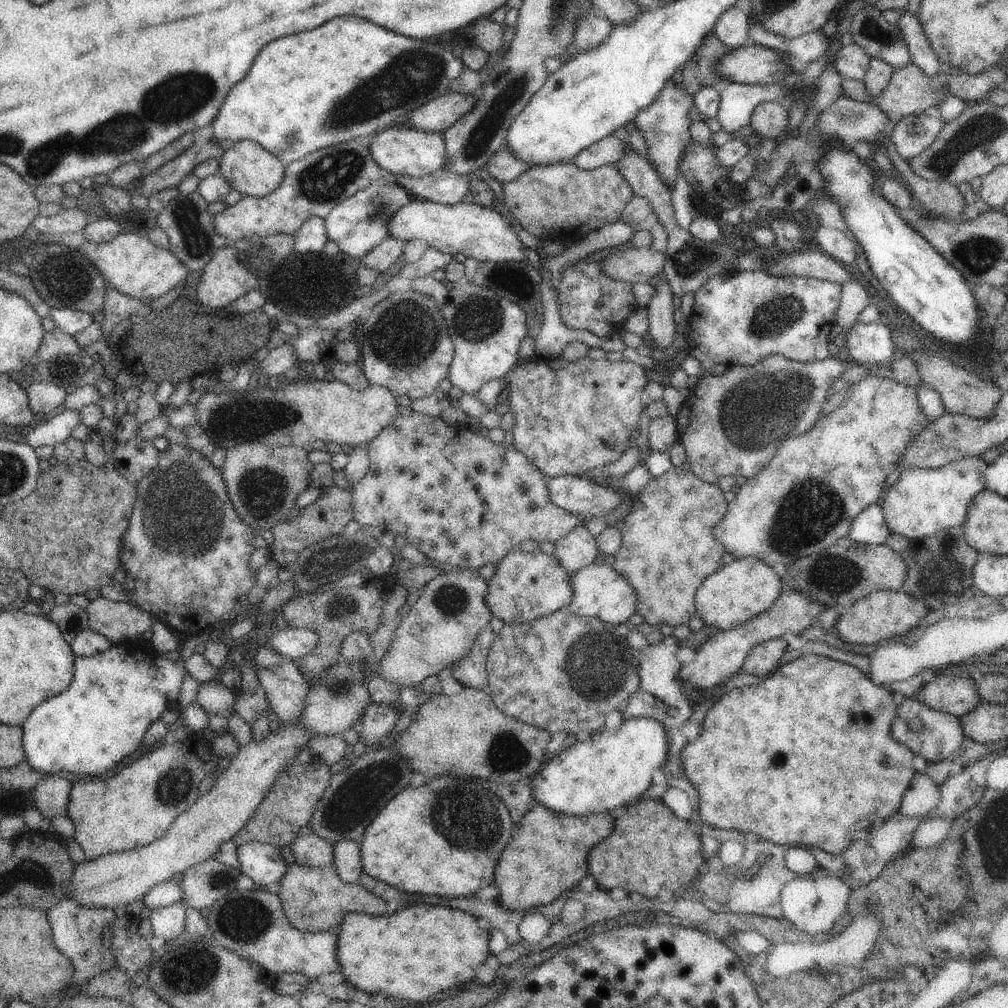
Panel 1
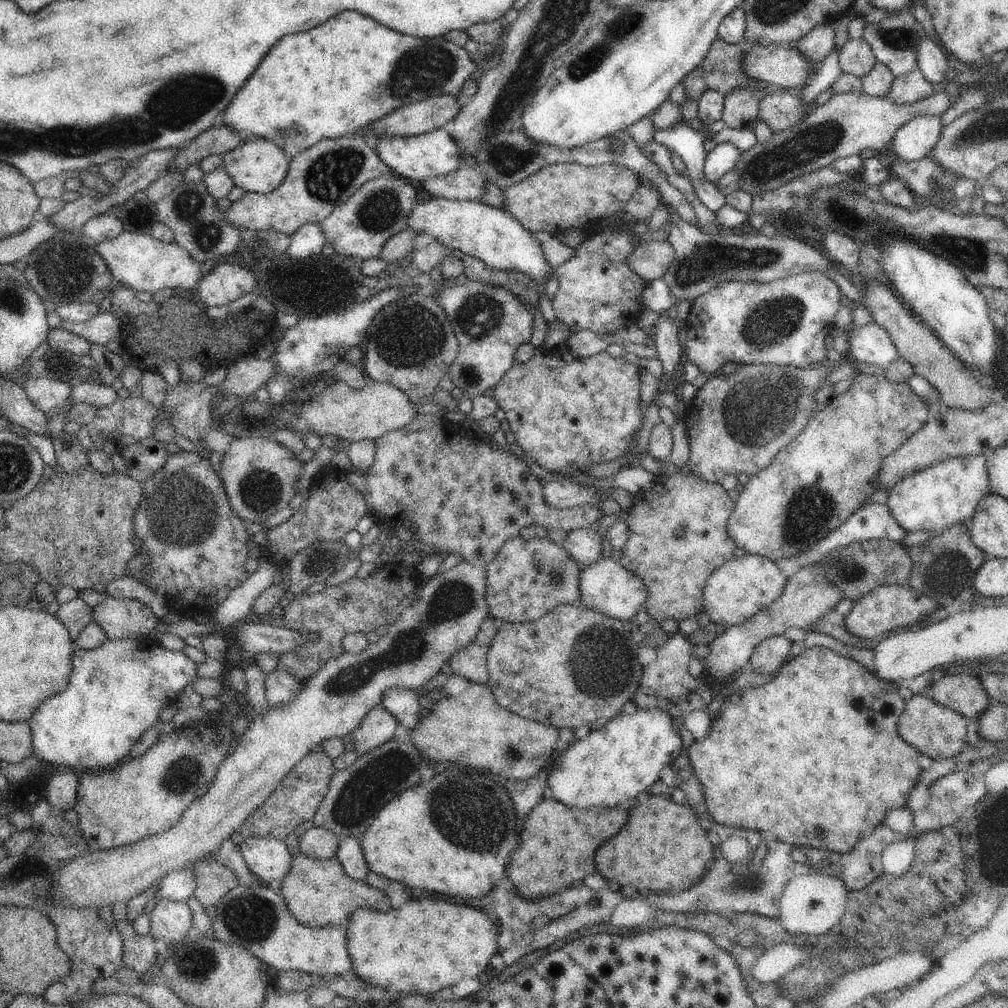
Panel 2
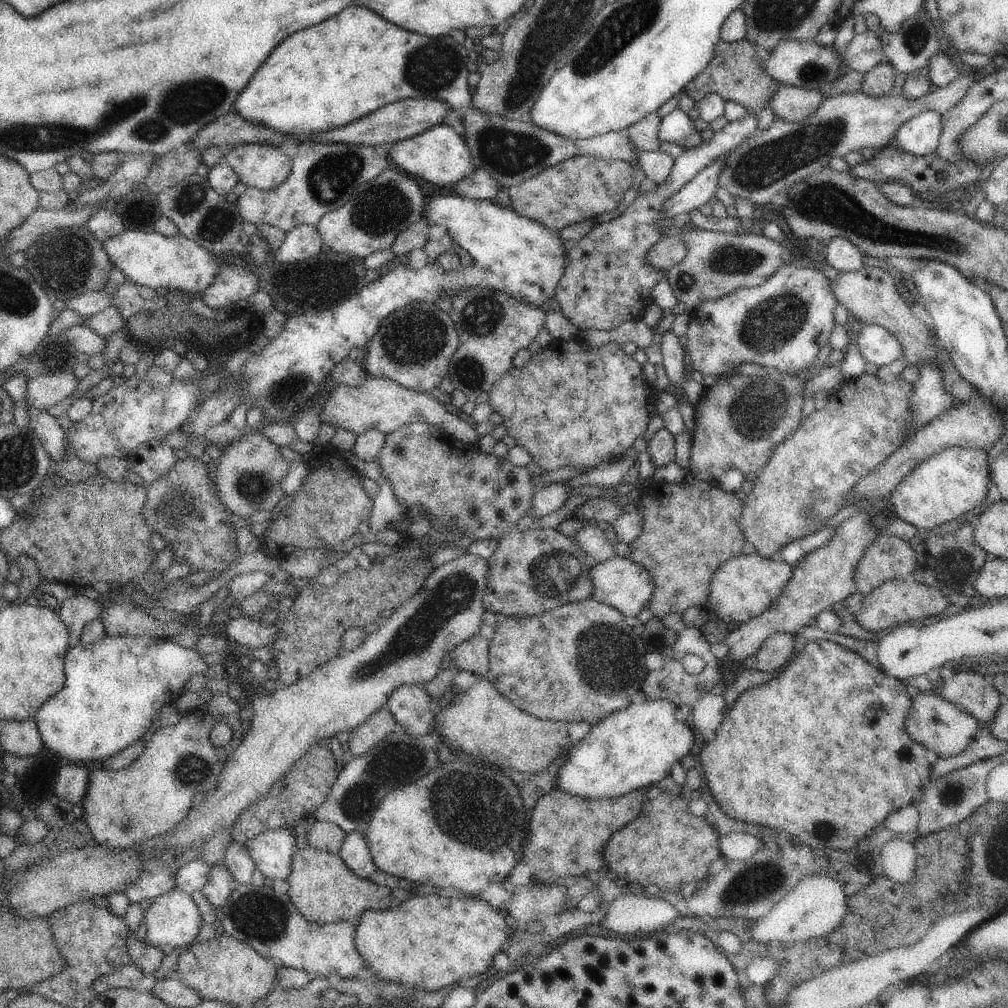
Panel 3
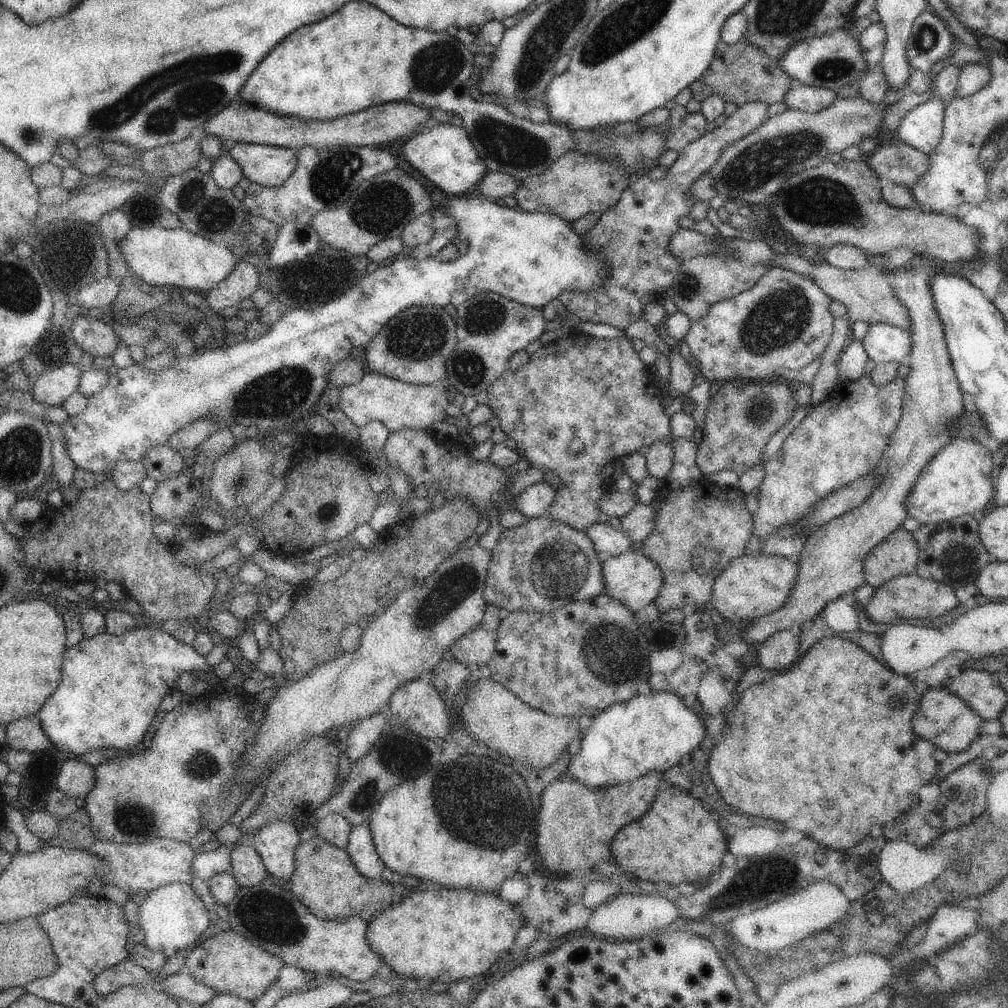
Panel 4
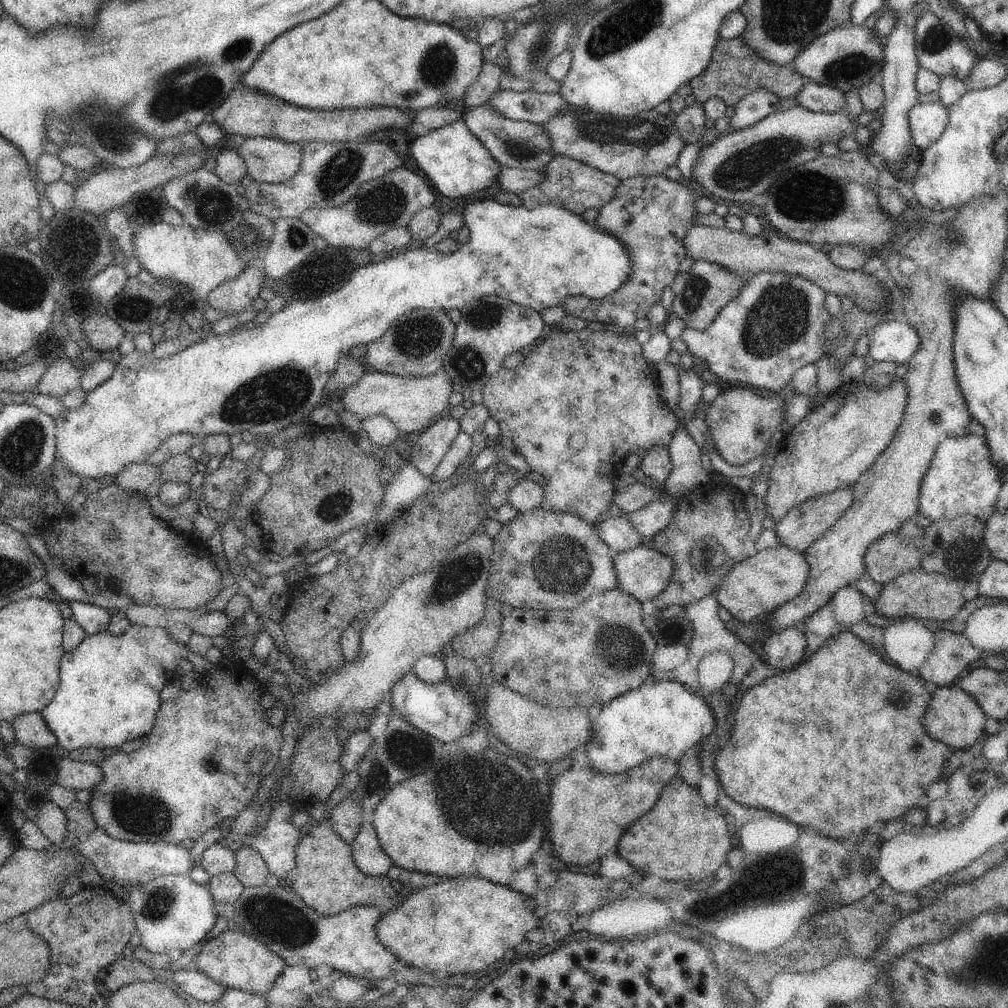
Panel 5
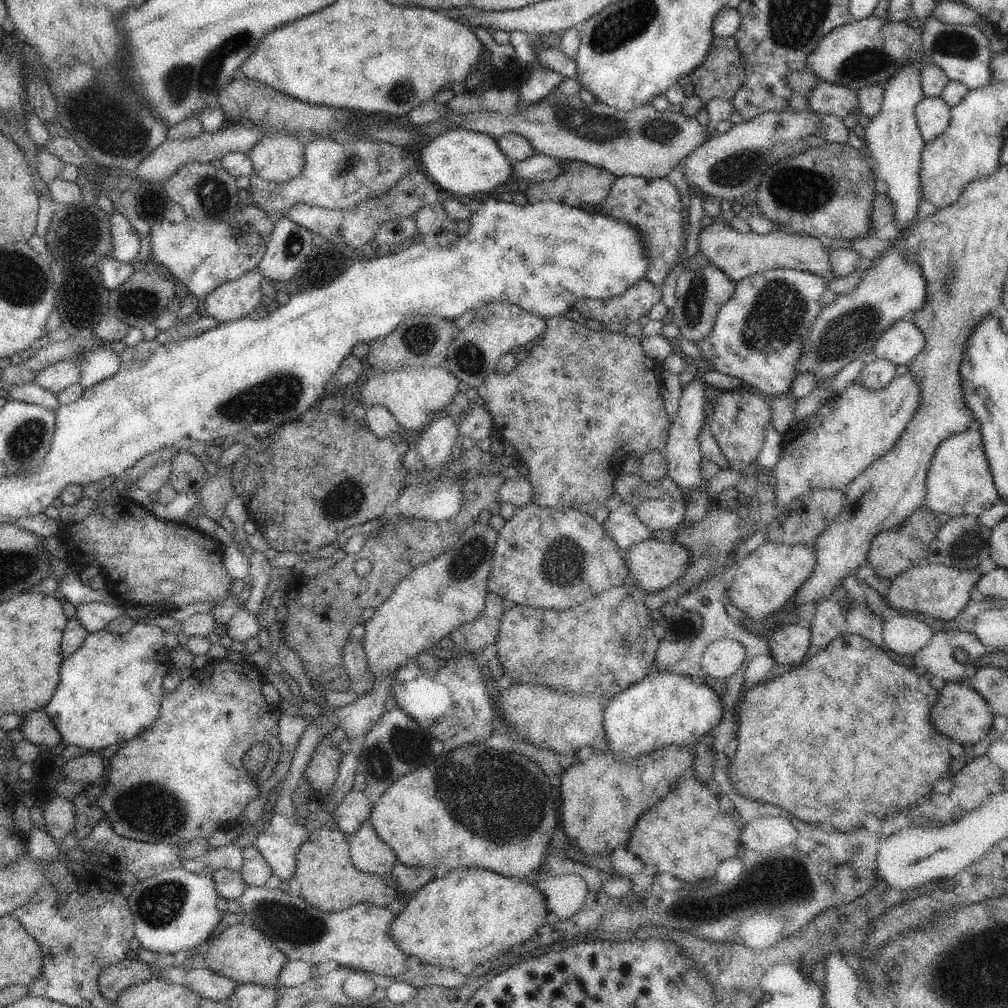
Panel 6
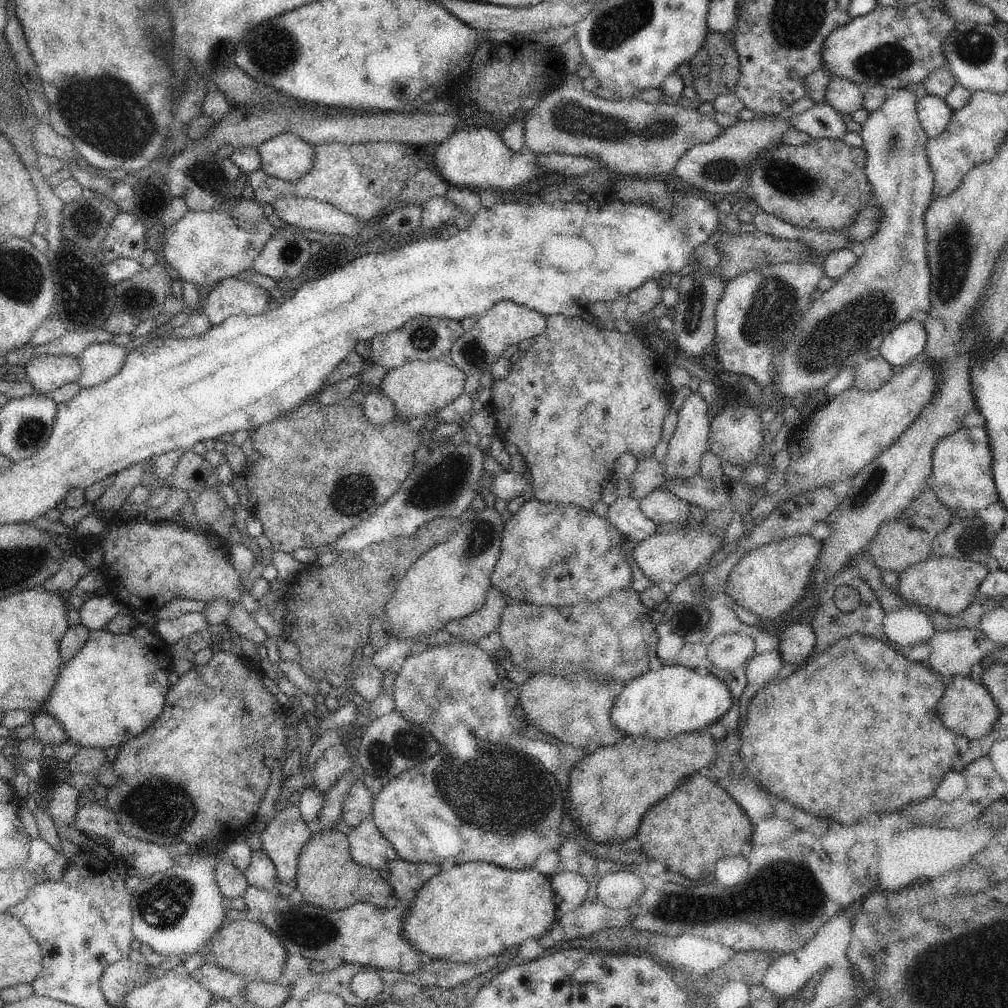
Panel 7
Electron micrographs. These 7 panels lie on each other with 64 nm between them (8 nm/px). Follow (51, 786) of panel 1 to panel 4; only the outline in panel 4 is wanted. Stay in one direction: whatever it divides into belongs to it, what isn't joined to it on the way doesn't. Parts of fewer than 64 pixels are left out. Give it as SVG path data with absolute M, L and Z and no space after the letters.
M77 759L63 762L56 778L56 789L72 796L84 798L96 784L95 767L88 763L80 763Z

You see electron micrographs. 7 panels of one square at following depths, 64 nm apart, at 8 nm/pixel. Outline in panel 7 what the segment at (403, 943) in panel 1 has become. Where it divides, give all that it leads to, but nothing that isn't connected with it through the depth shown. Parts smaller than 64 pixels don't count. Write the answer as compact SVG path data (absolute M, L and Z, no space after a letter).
M469 862L448 866L447 871L433 876L409 904L408 914L402 920L402 938L425 960L447 960L458 964L486 960L504 954L510 946L520 946L528 938L538 939L546 934L555 921L554 892L547 876L530 870L506 870L496 864Z

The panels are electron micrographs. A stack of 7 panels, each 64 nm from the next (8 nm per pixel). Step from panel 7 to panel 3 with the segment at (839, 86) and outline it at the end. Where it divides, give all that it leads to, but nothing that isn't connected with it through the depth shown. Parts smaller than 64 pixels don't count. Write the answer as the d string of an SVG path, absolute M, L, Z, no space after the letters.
M782 85L765 108L770 107L777 120L800 122L812 116L826 98L826 92L820 89L808 90L802 87Z

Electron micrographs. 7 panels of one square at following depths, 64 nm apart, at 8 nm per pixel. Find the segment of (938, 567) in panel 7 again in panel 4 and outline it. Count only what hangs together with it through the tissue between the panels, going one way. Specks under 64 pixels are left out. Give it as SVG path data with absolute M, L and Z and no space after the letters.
M915 572L912 575L893 578L875 589L873 596L862 608L861 615L866 615L874 624L894 624L908 622L910 619L934 619L952 612L958 606L954 588L948 584L938 584L936 580L922 580Z

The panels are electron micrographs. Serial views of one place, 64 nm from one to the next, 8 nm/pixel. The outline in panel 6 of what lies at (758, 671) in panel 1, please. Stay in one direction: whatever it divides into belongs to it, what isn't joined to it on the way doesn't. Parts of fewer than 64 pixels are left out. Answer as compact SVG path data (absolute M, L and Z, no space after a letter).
M805 623L784 625L768 640L770 656L777 660L778 664L800 665L805 660L806 652L810 648L810 638L810 630Z

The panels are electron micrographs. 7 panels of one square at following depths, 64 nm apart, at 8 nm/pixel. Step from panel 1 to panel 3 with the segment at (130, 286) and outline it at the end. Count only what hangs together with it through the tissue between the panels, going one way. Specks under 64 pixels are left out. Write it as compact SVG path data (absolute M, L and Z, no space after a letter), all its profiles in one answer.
M125 230L122 234L103 241L102 246L110 264L121 271L126 280L134 282L136 286L146 286L152 290L164 287L203 292L214 282L218 268L226 263L224 257L221 257L223 263L218 263L217 256L180 234L162 236L154 231Z

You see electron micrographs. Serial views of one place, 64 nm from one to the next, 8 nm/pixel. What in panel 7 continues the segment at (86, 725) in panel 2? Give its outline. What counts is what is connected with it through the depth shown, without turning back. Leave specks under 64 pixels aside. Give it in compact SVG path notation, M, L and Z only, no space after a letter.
M105 629L90 631L88 641L84 648L82 648L82 651L78 652L76 657L64 669L60 670L56 685L52 688L50 699L43 705L44 711L63 725L64 731L68 736L67 742L80 745L81 747L100 747L104 750L111 746L120 747L122 744L137 738L142 732L145 732L163 712L166 696L169 692L168 677L171 670L172 663L168 647L162 642L159 642L151 630L144 629L138 631L135 629L134 632L120 635L114 635L113 633L107 632Z

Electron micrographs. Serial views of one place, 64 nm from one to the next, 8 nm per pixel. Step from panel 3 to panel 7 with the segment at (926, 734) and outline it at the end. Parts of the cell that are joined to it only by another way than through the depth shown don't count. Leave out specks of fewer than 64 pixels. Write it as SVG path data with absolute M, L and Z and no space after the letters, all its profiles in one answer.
M973 675L957 676L944 690L944 696L938 702L937 711L944 728L952 730L960 738L967 736L970 741L986 736L988 732L994 730L997 727L998 716L1001 715L990 692Z

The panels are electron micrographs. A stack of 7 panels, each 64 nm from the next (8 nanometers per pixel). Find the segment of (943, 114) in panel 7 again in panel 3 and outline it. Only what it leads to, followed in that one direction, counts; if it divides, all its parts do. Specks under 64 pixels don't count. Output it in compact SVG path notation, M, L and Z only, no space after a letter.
M934 110L920 112L905 120L896 131L893 143L914 156L926 156L937 151L942 136L942 115Z

